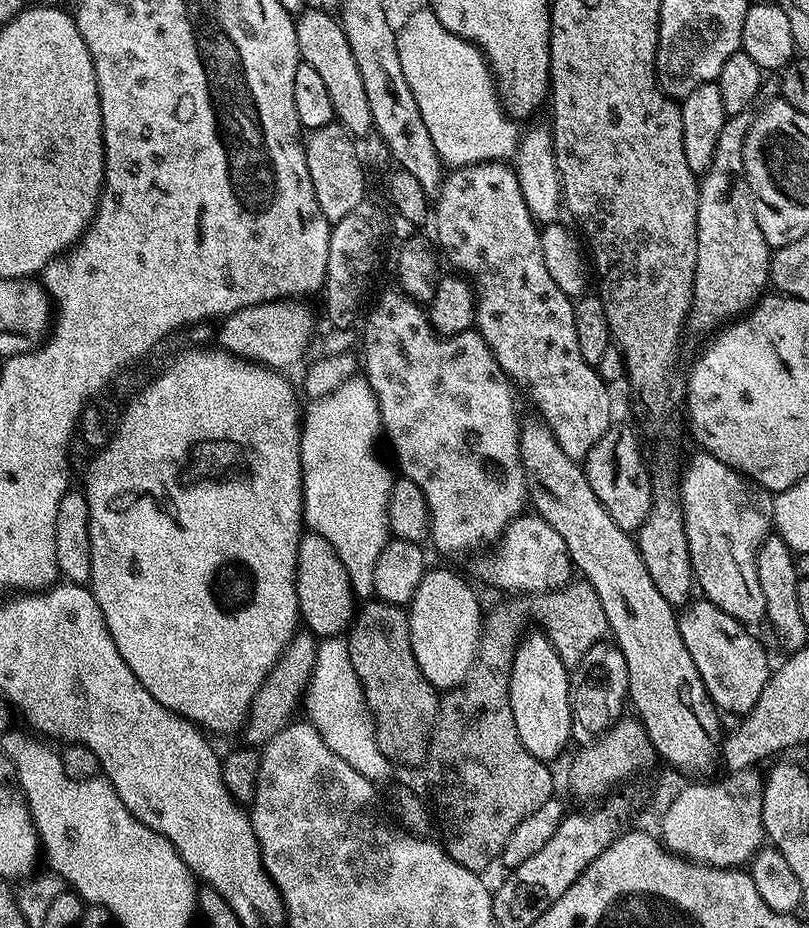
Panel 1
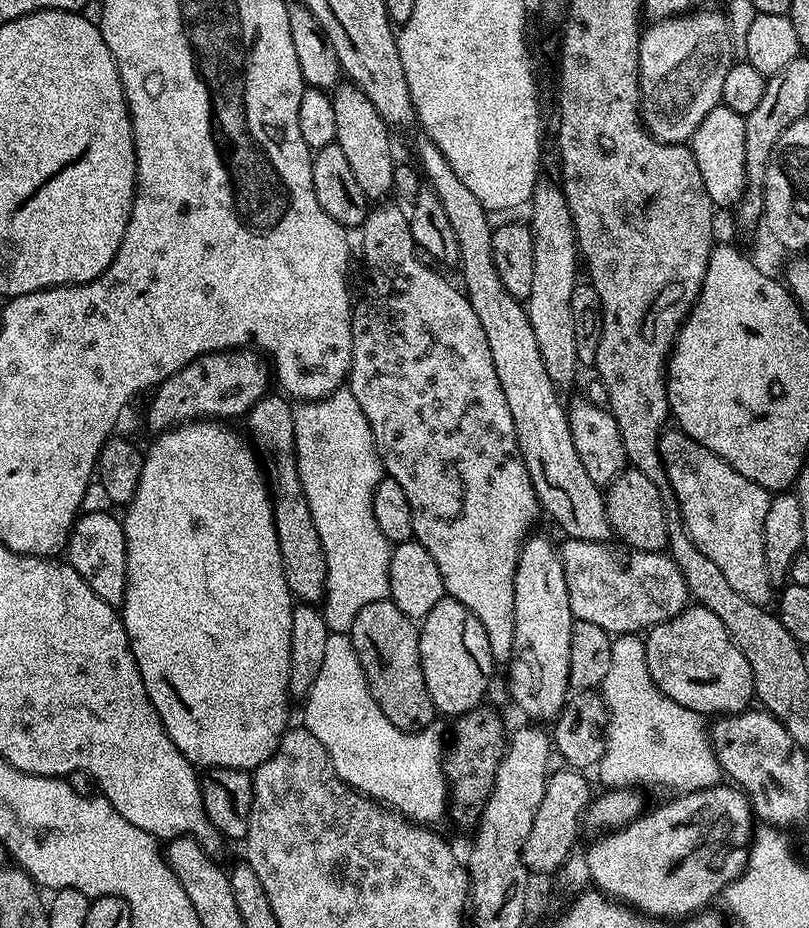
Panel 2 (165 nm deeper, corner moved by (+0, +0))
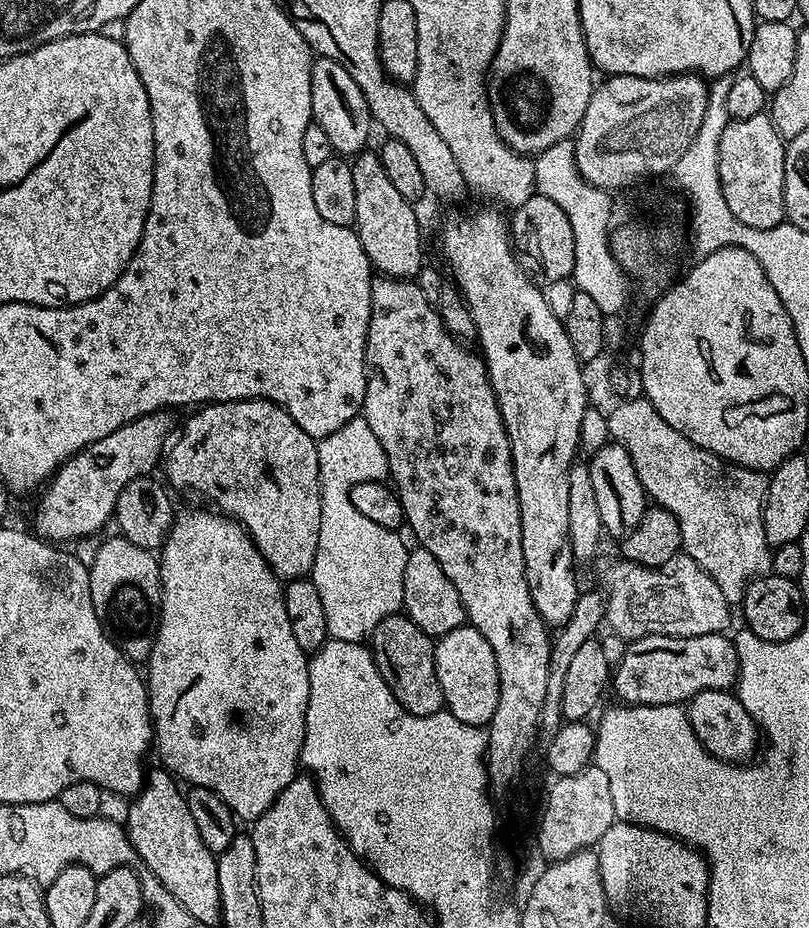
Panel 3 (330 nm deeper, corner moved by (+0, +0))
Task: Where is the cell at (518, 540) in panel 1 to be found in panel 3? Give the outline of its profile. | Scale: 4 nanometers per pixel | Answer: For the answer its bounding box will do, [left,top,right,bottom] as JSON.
[603,554,733,642]

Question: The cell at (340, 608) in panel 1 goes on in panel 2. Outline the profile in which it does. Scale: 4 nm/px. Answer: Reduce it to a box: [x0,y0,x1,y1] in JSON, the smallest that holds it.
[246,394,326,604]

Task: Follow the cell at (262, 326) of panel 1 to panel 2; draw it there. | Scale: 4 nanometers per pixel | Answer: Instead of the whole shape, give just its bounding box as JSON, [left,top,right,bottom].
[148,347,270,434]

